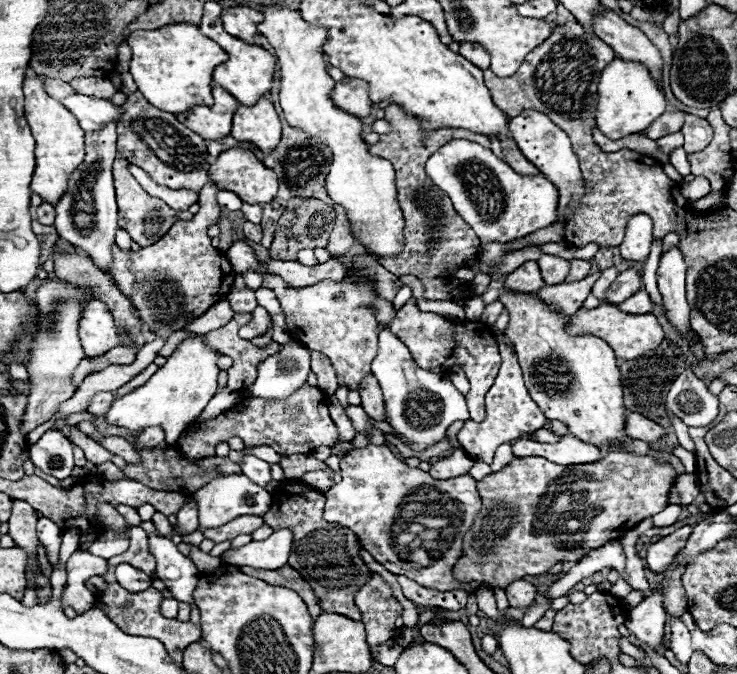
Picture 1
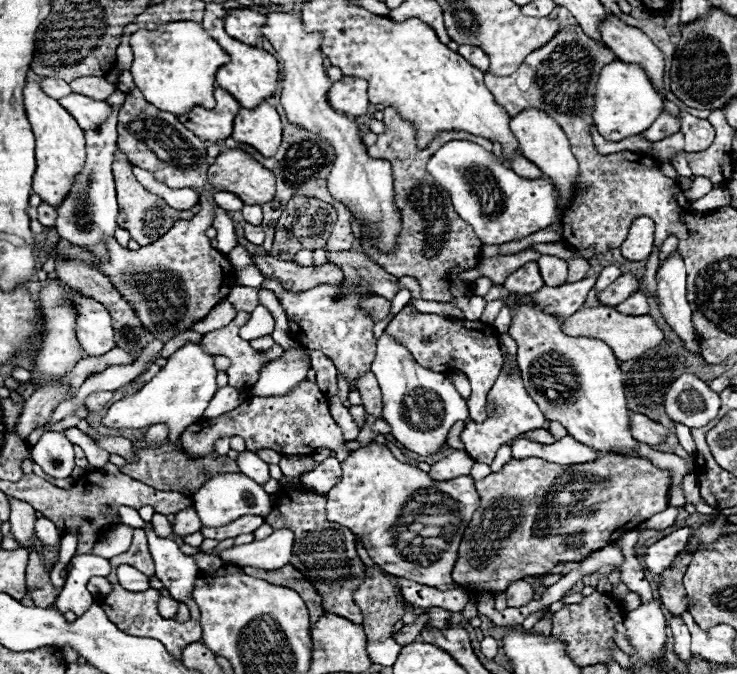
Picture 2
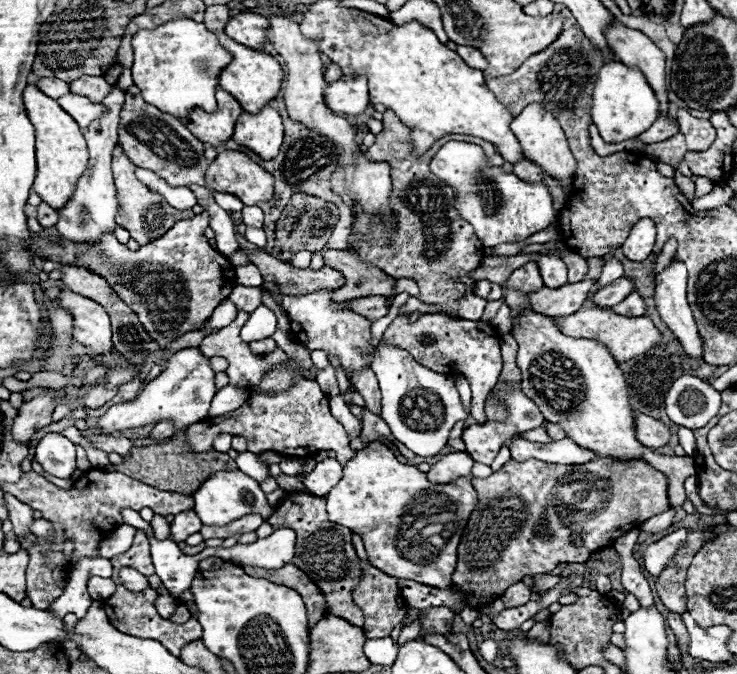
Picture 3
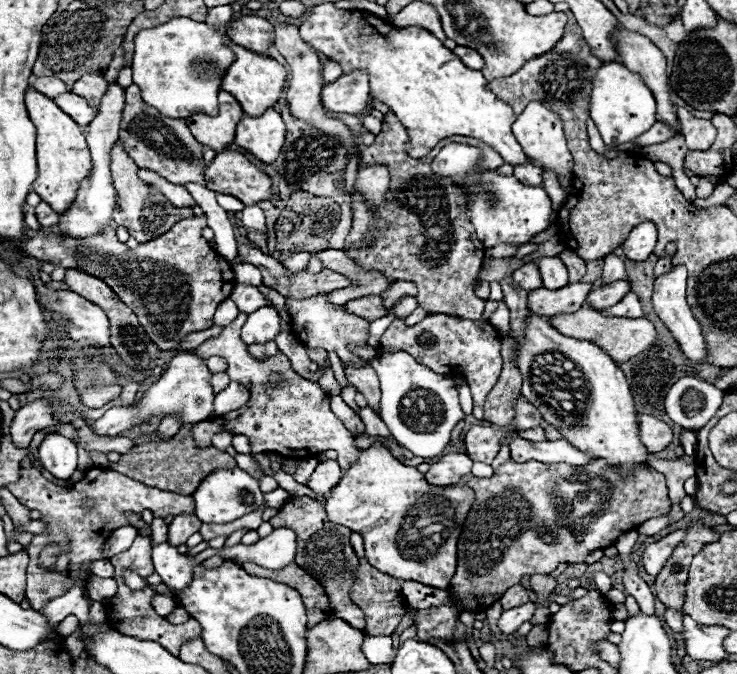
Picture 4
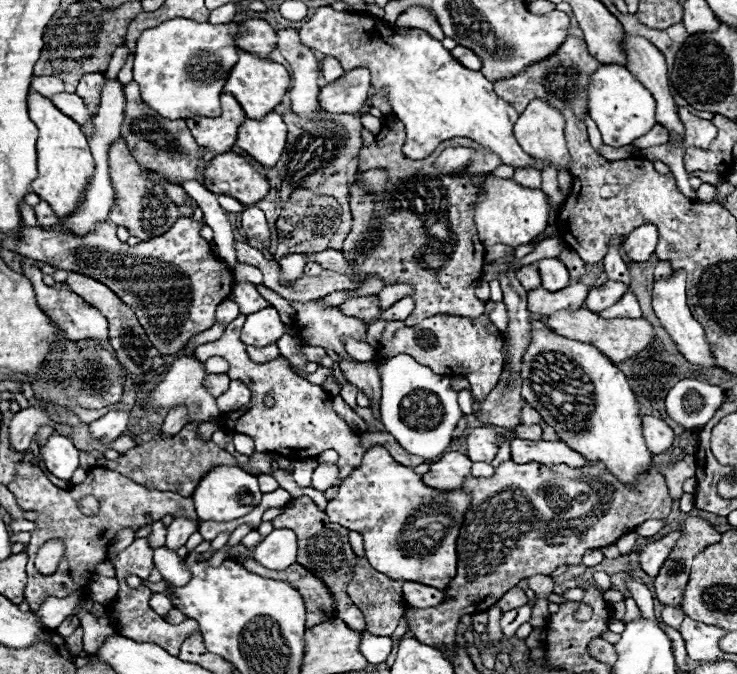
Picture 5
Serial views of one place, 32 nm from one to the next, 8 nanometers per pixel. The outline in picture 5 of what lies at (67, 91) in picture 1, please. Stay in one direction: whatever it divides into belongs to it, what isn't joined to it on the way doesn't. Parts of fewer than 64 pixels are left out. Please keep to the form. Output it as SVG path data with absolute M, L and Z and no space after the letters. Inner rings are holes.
M36 76L30 86L32 86L32 90L44 94L46 98L50 98L52 94L64 92L64 82L56 76Z

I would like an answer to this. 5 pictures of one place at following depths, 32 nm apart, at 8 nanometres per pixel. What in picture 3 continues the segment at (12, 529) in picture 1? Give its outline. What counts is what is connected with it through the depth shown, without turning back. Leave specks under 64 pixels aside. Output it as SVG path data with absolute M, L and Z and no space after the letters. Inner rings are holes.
M4 492L4 498L6 498L6 504L8 504L8 512L10 512L10 520L12 520L16 538L20 540L20 538L24 538L24 536L30 536L30 526L32 526L32 522L34 522L34 516L32 516L34 510L32 510L28 504L12 498L12 496L6 494L6 492Z

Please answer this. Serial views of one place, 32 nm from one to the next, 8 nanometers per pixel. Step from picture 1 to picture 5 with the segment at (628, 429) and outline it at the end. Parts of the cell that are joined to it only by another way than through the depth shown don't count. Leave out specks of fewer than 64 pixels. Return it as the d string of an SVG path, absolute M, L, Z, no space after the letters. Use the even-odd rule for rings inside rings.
M642 416L642 436L652 454L660 454L672 446L672 428L654 416Z

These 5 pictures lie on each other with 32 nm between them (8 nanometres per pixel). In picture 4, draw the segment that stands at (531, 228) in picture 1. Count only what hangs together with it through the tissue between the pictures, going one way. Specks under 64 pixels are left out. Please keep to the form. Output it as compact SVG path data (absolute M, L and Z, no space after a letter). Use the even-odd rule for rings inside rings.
M450 142L432 160L432 170L438 176L448 178L450 182L454 182L458 188L462 188L466 192L464 210L466 210L468 220L474 224L480 242L486 248L492 248L496 244L526 244L534 234L538 234L540 230L546 230L550 226L550 218L552 218L552 202L550 202L550 196L546 194L546 190L542 186L522 184L514 176L502 176L502 174L498 174L498 170L480 170L480 158L482 158L480 148L470 146L470 144Z

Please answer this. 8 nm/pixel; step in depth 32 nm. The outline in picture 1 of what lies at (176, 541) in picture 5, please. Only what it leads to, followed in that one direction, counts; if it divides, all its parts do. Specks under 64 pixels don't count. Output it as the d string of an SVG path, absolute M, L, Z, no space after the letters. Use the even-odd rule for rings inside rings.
M194 496L188 498L188 502L182 506L178 516L178 528L184 532L194 532L198 528L198 502Z

